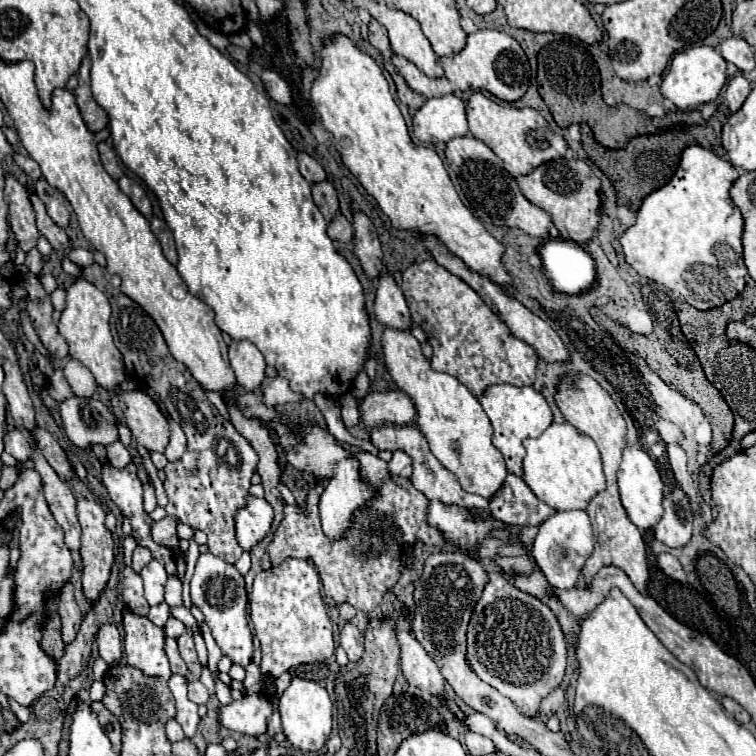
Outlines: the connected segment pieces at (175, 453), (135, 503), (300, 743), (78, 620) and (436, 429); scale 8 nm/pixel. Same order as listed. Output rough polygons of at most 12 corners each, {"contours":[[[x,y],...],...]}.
{"contours":[[[162,408],[170,424],[170,444],[166,458],[178,460],[186,450],[186,436],[178,422],[174,422],[168,410]],[[134,464],[102,466],[112,502],[132,520],[132,536],[168,575],[177,574],[172,552],[150,536],[142,482]],[[292,678],[278,702],[284,736],[324,748],[334,704],[318,682]],[[72,584],[62,588],[58,612],[62,640],[76,638],[82,618]],[[386,328],[392,380],[462,490],[494,498],[508,470],[492,424],[410,332]]]}

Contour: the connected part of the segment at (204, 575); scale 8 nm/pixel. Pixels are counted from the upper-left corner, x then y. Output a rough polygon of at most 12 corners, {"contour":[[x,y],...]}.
{"contour":[[210,552],[190,580],[222,654],[246,668],[244,576]]}

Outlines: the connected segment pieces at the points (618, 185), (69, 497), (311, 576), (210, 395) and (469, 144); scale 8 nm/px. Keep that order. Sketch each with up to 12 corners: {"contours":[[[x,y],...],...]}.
{"contours":[[[582,124],[582,148],[610,178],[618,204],[640,202],[674,176],[686,132],[600,146]],[[42,452],[32,454],[44,496],[70,550],[80,550],[76,498]],[[308,560],[262,570],[250,594],[264,678],[334,656]],[[206,392],[208,400],[226,420],[230,420],[226,404],[219,392]],[[472,134],[446,144],[450,178],[484,224],[548,236],[500,158]]]}

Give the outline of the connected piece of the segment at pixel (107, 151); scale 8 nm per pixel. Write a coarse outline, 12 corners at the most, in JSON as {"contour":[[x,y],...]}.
{"contour":[[106,142],[98,144],[104,170],[114,180],[122,178],[118,156]]}

